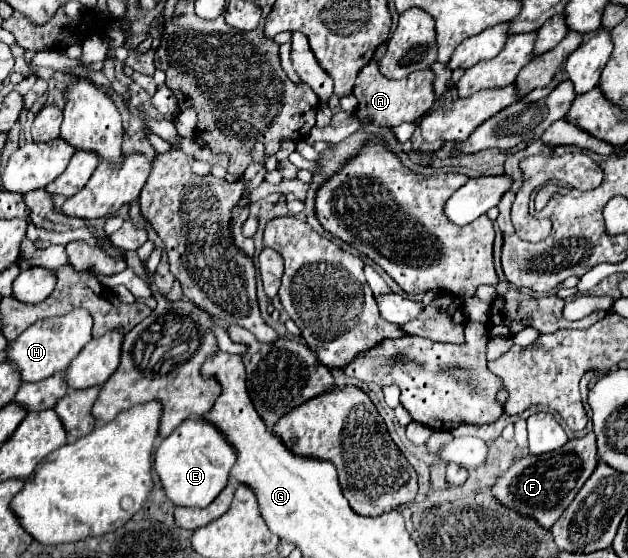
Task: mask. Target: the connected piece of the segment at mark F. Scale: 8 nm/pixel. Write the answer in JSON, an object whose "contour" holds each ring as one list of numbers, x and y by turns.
{"contour":[[586,434,584,438,570,440,566,446,546,452,542,456,526,454,518,458,492,486,492,494,496,500,518,512,524,518,532,518,540,528,552,528,552,524,562,516,562,512,570,506,574,496,580,492,580,488,586,484,586,480,592,476,592,472,598,466,596,456,596,440,594,434]]}

